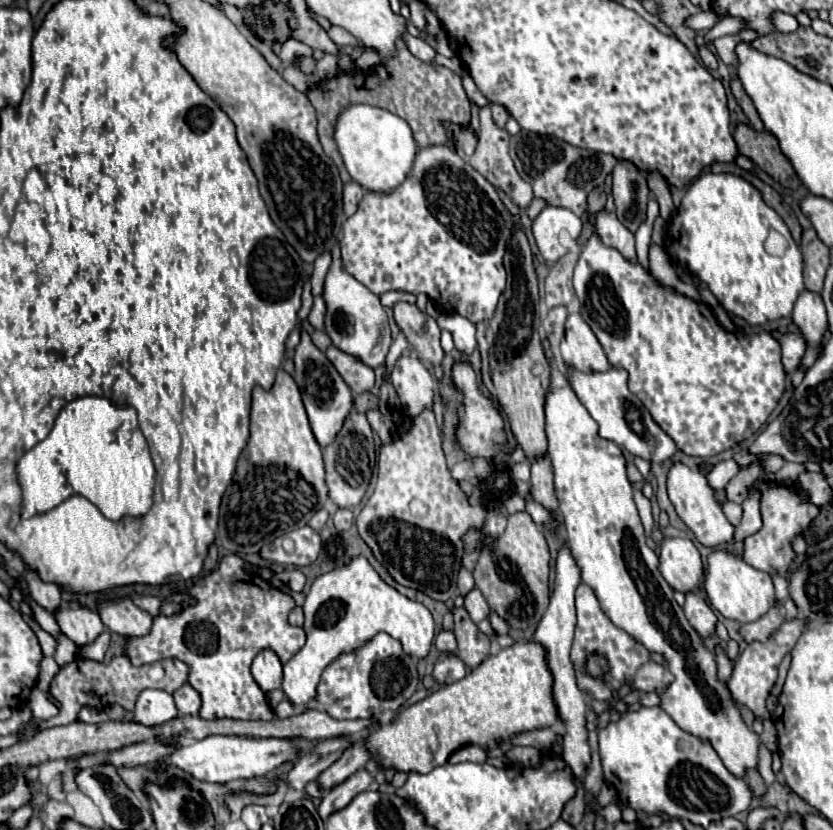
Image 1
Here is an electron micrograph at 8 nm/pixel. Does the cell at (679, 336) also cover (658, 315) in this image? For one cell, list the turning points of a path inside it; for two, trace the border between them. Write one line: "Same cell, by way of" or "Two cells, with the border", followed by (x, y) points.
Same cell, by way of (676, 323), (669, 308)

